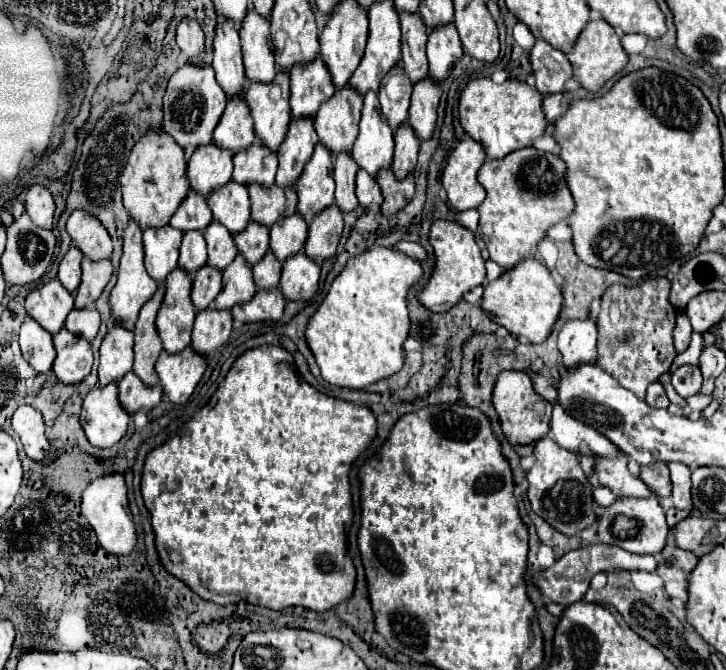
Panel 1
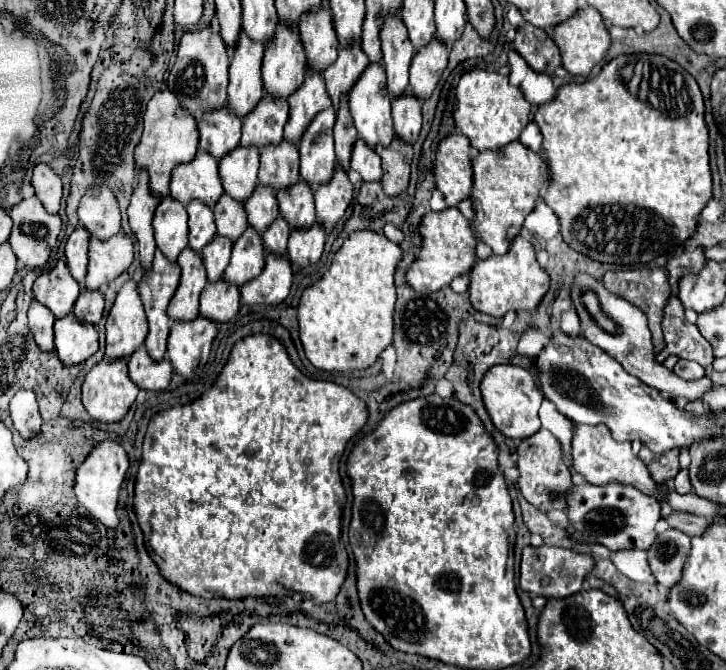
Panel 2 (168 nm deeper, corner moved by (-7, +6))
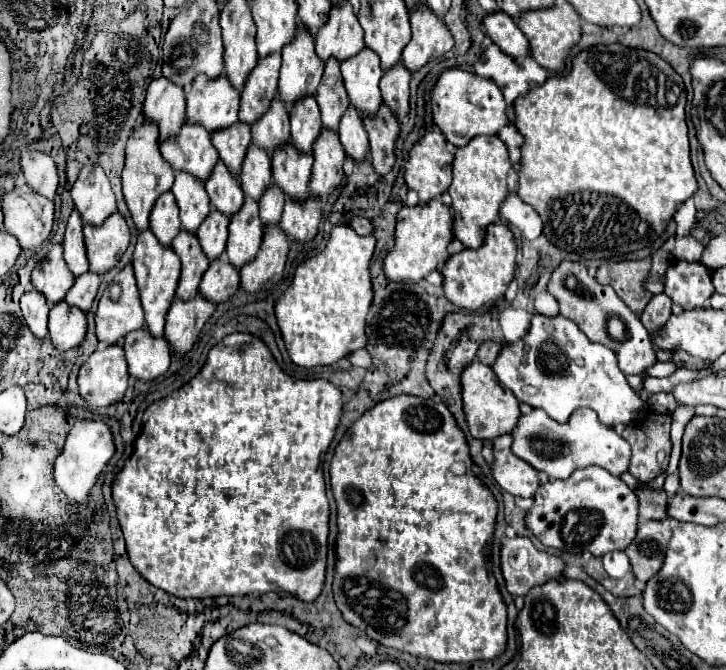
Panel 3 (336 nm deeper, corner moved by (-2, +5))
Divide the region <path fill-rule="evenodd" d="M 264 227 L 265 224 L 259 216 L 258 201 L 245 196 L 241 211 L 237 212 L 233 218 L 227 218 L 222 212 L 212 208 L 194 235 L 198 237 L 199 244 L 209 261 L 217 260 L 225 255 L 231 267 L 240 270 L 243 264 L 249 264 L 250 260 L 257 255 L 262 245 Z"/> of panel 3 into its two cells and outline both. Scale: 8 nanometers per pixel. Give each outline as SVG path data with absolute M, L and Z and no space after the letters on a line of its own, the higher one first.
M245 196L241 211L230 218L228 238L224 253L231 267L240 270L243 264L249 264L257 255L265 224L259 216L258 201Z
M212 208L209 215L203 220L201 227L198 227L195 232L194 235L198 237L199 244L209 261L217 260L224 255L229 222L230 218Z

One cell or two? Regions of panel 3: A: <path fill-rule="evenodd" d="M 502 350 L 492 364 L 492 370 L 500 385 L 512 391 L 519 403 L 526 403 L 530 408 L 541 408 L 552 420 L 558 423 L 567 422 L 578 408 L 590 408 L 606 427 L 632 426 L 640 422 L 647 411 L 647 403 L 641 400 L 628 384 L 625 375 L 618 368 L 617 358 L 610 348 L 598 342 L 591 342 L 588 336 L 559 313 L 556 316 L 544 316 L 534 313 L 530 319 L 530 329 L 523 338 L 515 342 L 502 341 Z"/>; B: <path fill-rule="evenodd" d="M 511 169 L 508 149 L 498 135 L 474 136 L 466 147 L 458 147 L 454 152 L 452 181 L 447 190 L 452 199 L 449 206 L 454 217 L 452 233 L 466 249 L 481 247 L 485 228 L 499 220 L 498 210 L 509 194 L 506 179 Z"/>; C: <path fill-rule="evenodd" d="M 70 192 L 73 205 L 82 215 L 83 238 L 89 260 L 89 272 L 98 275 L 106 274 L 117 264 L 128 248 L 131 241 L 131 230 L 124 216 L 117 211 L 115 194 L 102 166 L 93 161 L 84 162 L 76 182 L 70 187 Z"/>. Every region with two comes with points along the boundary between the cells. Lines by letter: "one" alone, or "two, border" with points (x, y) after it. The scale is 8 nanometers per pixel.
A: one
B: one
C: two, border (116, 211), (113, 211), (97, 225), (83, 224)

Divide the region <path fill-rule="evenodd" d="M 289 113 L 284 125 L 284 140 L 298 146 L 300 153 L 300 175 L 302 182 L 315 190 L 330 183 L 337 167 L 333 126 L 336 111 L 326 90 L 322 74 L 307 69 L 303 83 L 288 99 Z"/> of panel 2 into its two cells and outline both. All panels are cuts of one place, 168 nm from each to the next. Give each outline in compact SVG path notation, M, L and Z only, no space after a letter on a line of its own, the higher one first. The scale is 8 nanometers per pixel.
M307 69L303 83L288 99L289 113L284 125L284 140L298 146L312 120L332 106L322 74Z
M331 106L321 111L300 139L300 175L302 182L315 190L323 184L330 183L337 167L333 126L336 111Z

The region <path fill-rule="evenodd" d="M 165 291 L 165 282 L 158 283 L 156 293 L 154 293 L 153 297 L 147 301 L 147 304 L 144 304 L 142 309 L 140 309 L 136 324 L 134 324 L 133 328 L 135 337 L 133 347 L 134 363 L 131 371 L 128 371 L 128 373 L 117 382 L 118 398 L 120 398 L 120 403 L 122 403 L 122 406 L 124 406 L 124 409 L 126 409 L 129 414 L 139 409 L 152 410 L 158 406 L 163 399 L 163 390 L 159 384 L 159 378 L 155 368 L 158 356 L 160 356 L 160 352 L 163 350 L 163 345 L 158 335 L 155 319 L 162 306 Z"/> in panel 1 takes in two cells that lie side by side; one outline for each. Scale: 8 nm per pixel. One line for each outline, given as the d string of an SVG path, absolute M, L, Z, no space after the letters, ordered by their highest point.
M165 282L158 283L156 293L140 309L133 333L135 337L133 352L134 363L131 371L146 385L159 384L155 364L163 350L162 340L158 335L155 319L165 294Z
M128 371L121 377L117 388L120 403L129 414L139 409L152 410L159 405L164 395L160 384L146 385L134 371Z

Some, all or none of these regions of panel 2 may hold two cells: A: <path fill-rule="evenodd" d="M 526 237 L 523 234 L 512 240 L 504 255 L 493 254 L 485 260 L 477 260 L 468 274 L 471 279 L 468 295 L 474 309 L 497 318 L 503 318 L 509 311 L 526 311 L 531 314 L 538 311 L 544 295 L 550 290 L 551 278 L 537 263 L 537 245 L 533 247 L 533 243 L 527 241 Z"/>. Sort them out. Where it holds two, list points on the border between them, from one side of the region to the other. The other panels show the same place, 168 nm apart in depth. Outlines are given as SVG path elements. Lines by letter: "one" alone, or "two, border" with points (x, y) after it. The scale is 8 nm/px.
A: one

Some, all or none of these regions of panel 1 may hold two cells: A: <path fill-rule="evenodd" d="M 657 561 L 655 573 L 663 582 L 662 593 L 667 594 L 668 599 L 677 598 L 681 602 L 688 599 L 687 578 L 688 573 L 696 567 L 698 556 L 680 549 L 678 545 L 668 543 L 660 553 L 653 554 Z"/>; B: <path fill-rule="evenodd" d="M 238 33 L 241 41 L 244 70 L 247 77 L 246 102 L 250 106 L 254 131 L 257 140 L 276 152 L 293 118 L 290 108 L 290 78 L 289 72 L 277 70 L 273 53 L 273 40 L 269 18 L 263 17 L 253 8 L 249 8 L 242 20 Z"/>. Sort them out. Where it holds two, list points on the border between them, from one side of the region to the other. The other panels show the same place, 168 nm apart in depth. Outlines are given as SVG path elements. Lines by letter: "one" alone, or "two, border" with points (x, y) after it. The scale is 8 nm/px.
A: one
B: two, border (277, 70), (268, 82), (250, 81), (248, 83)

